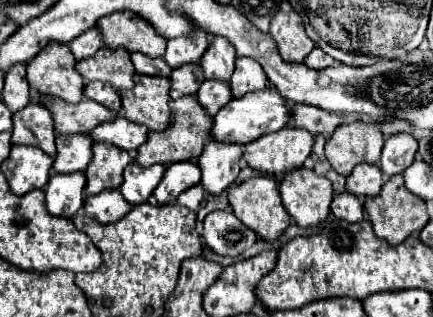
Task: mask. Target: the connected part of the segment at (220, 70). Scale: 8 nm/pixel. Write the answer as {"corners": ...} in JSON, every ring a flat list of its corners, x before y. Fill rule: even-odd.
{"corners":[[214,36,200,62,204,78,228,82,234,72,234,60,236,60,236,50,232,48,232,44,224,40,224,36]]}

